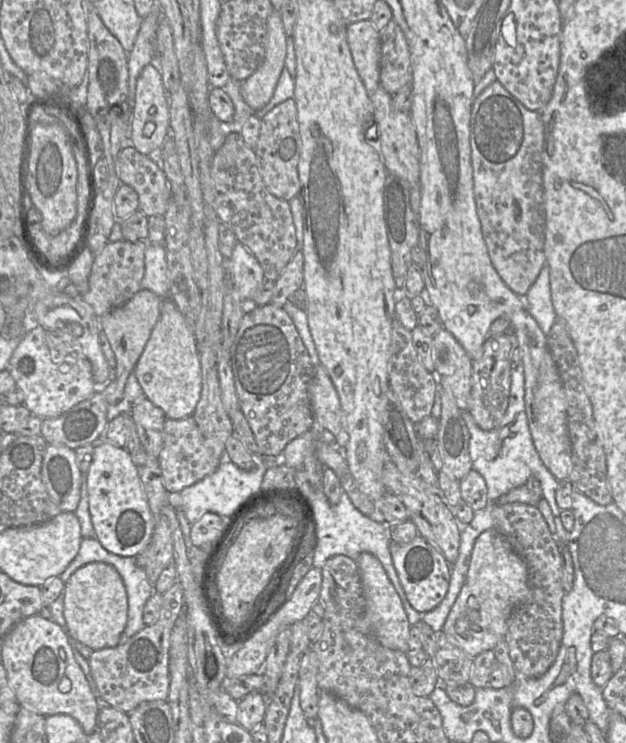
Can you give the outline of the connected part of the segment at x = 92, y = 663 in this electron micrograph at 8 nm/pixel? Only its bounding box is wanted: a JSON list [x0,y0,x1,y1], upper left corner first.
[88,580,183,713]

